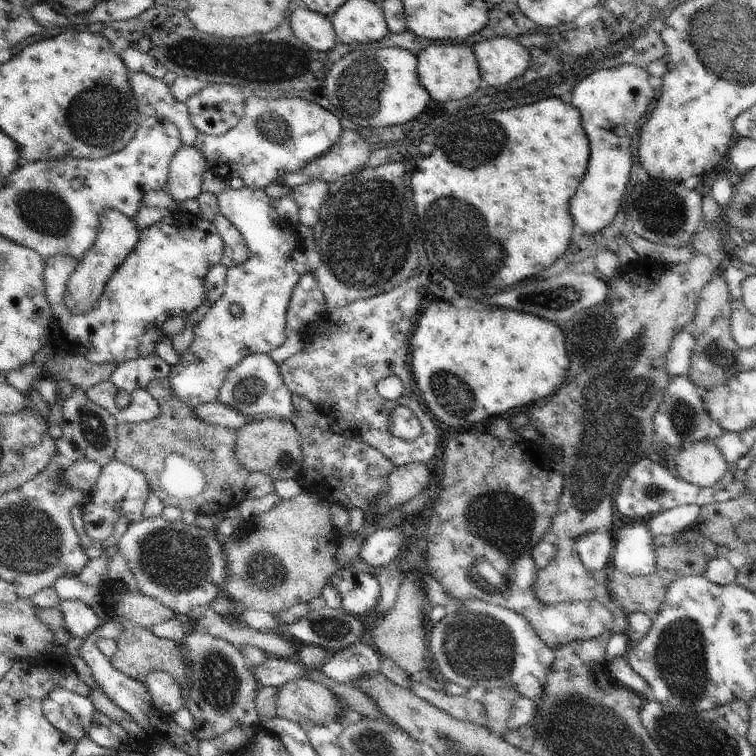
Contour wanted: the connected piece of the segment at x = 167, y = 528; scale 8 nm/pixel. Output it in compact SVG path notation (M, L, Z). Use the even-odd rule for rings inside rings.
M141 518L132 522L120 539L118 554L123 556L134 574L134 587L145 596L159 600L176 614L187 615L196 606L210 604L214 598L223 594L227 578L227 562L218 530L200 529L195 523L186 523L182 518L167 521L165 518Z

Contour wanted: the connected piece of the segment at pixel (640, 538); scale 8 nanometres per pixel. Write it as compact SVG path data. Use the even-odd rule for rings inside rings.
M645 522L624 525L616 532L610 565L624 573L646 576L655 569L655 542Z

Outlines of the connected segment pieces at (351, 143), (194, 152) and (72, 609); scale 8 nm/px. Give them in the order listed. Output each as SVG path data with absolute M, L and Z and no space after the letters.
M345 128L338 142L325 155L299 171L283 175L280 183L294 188L312 179L333 183L346 175L353 175L365 168L372 149L368 146L370 144L364 138L360 138L356 132L346 132Z
M182 145L170 161L164 189L179 203L197 199L202 192L202 176L207 170L206 157L194 145Z
M81 600L62 601L59 607L65 620L65 629L73 638L86 640L86 637L104 625L96 613Z

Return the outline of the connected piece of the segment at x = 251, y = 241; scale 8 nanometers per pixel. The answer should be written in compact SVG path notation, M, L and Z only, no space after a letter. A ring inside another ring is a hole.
M246 185L237 190L226 189L217 196L217 200L220 213L242 233L250 251L250 258L244 264L228 269L224 294L220 300L213 304L202 322L196 326L194 340L187 351L180 355L180 363L171 366L171 371L167 376L171 390L179 398L180 404L186 404L189 407L216 401L224 377L234 365L244 360L249 354L269 354L284 344L288 334L286 332L285 312L289 307L292 291L301 276L312 271L306 249L296 239L294 223L270 206L264 189ZM232 304L238 304L242 308L240 316L232 316L232 312L230 312Z

